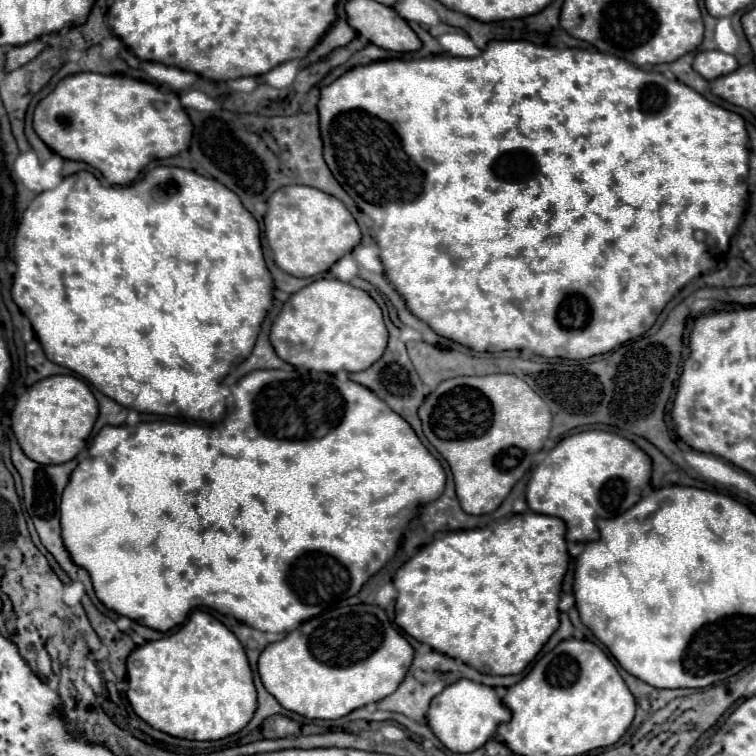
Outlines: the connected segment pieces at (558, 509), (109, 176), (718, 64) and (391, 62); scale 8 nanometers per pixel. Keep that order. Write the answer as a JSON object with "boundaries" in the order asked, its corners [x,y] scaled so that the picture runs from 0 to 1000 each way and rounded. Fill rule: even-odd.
{"boundaries":[[[[767,570],[746,578],[714,615],[706,618],[696,663],[706,679],[733,681],[749,689],[751,716],[788,716],[788,687],[815,684],[849,660],[860,644],[862,607],[833,581],[804,570]]],[[[101,97],[50,136],[45,173],[79,208],[127,221],[148,245],[169,245],[201,213],[246,200],[254,160],[230,120],[214,120],[204,110],[164,99]]],[[[926,67],[918,78],[918,94],[923,94],[934,107],[944,107],[947,102],[963,99],[976,91],[976,81],[971,73],[960,73],[955,67]]],[[[648,54],[643,65],[638,67],[635,75],[627,78],[608,78],[608,75],[593,75],[593,73],[574,73],[566,78],[508,78],[508,81],[495,81],[487,86],[476,86],[447,102],[442,110],[434,115],[426,115],[423,123],[423,136],[421,136],[421,149],[423,149],[423,176],[429,187],[429,210],[444,234],[444,239],[455,247],[455,253],[471,266],[471,271],[492,290],[495,300],[495,316],[503,327],[503,340],[511,353],[513,369],[521,374],[526,388],[537,396],[540,409],[566,427],[579,443],[598,448],[603,454],[611,454],[627,464],[669,464],[669,462],[701,462],[709,470],[717,472],[741,472],[741,475],[778,475],[786,470],[796,470],[817,459],[820,454],[839,448],[849,440],[854,440],[865,425],[870,422],[873,411],[878,403],[918,366],[937,361],[947,353],[947,343],[952,335],[964,329],[968,311],[976,303],[976,295],[981,291],[981,284],[987,279],[987,266],[989,266],[989,176],[984,157],[968,147],[960,147],[939,134],[934,134],[926,123],[913,118],[910,112],[899,107],[886,107],[876,97],[865,94],[849,94],[831,81],[810,73],[799,73],[794,67],[780,65],[733,65],[733,62],[712,62],[698,54]]]]}

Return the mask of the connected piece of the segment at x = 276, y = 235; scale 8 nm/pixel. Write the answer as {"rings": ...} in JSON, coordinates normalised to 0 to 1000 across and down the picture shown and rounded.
{"rings":[[[381,245],[354,263],[349,311],[365,351],[389,366],[418,366],[431,361],[450,340],[468,332],[479,319],[466,282],[444,261],[405,245]]]}

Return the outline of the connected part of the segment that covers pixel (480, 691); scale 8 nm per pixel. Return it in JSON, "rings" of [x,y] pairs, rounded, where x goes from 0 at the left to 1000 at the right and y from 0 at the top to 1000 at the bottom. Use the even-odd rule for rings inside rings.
{"rings":[[[606,898],[603,903],[593,906],[582,919],[571,925],[566,940],[569,964],[598,996],[624,996],[640,988],[653,975],[659,959],[672,956],[675,951],[677,940],[664,930],[653,909],[622,898]]]}

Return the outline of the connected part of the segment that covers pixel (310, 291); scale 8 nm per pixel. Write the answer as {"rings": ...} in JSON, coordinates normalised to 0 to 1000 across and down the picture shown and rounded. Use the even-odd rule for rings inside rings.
{"rings":[[[421,369],[376,401],[360,430],[357,454],[368,472],[389,485],[431,493],[471,493],[505,475],[513,456],[513,435],[505,409],[484,385],[447,369]]]}

